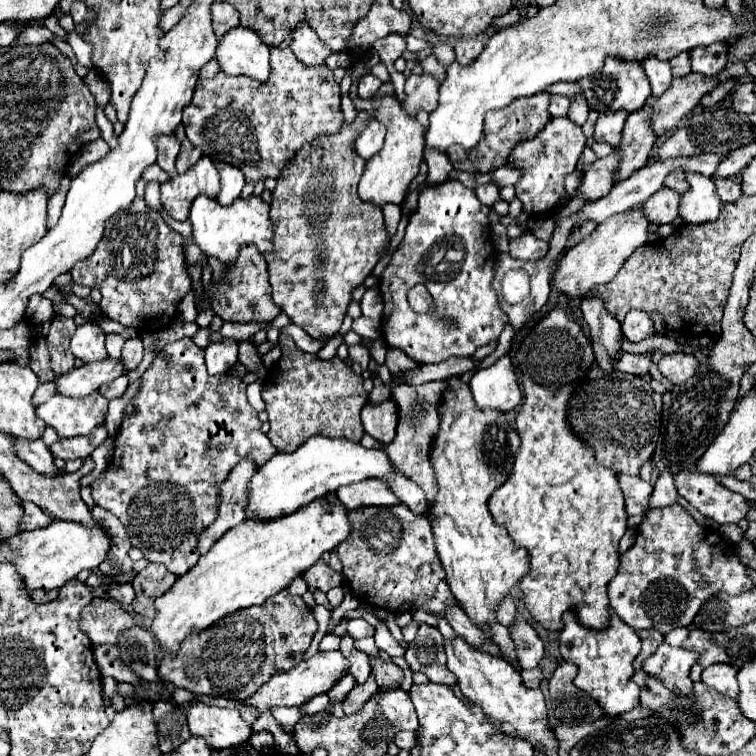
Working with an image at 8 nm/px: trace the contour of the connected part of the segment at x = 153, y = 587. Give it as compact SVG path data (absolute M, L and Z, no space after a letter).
M149 563L133 579L135 599L131 603L131 609L137 615L141 615L141 617L155 619L155 615L157 615L155 599L161 597L165 591L169 591L175 581L177 581L177 575L173 575L171 571L167 571L165 565L161 565L161 563Z

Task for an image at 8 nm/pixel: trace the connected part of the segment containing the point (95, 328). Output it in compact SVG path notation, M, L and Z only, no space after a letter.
M93 323L77 327L77 331L71 337L71 351L83 363L95 363L109 357L105 349L105 333L99 325Z

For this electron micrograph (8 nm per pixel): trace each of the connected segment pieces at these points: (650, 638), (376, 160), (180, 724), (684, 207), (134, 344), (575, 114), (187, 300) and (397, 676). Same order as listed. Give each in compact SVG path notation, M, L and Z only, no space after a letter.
M647 629L647 631L637 631L637 635L639 635L639 639L643 641L643 649L641 649L641 653L637 655L637 659L635 659L635 669L641 669L641 663L643 663L643 659L647 659L649 655L653 655L653 651L657 651L657 647L659 647L659 643L663 641L663 635L659 633L659 631L655 631L655 629Z
M355 99L353 107L357 111L375 113L377 121L387 127L385 147L365 163L365 171L359 181L359 199L375 203L377 207L383 207L387 203L401 205L405 201L411 181L419 173L419 163L423 161L423 125L417 119L407 119L407 115L403 115L403 109L399 109L399 99L383 99L381 103L375 103L373 99Z
M155 701L153 707L157 731L159 731L159 747L161 753L171 753L173 747L181 745L191 737L187 727L187 717L179 711L177 705L169 701Z
M687 173L685 179L689 189L679 201L679 215L683 221L693 225L715 221L721 211L721 199L715 191L715 183L701 173Z
M127 339L123 345L123 353L121 353L121 363L127 371L137 369L137 365L143 359L143 341L141 339Z
M575 95L571 97L571 105L569 105L569 119L577 125L583 125L587 121L587 113L589 113L589 107L587 107L587 101L581 97L581 95Z
M191 289L178 305L178 315L184 322L195 322L198 316L195 307L195 293Z
M369 657L369 665L371 665L371 675L375 677L379 687L391 687L391 685L403 681L401 667L397 667L391 661L383 661L379 657Z

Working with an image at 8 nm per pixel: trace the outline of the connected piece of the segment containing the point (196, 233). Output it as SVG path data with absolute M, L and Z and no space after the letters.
M201 193L193 201L189 219L193 225L193 237L195 237L197 245L201 247L201 251L205 255L213 255L213 257L221 259L223 263L235 261L241 245L247 245L247 243L253 243L261 253L273 251L275 225L269 219L269 205L261 197L251 195L247 199L237 199L235 203L225 207L219 201Z

